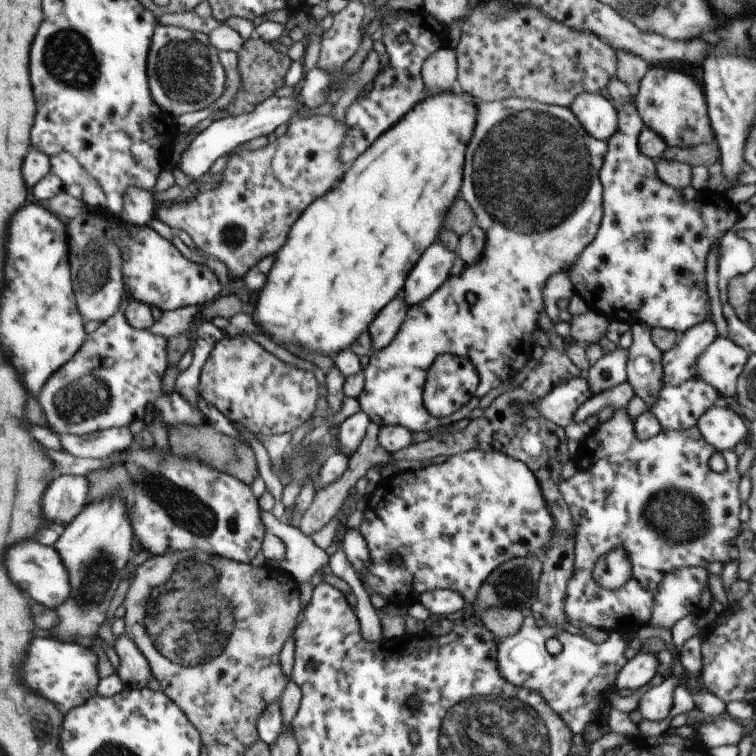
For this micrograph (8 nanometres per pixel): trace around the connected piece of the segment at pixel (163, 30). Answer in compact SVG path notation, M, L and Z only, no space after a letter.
M156 26L148 51L147 75L154 102L178 117L214 104L224 92L224 67L208 35L172 26Z

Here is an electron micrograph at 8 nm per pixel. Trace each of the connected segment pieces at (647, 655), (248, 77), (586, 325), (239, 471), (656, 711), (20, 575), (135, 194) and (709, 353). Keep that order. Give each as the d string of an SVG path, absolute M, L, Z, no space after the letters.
M644 650L638 651L633 658L626 661L617 674L614 687L617 691L635 691L642 688L656 676L658 664L657 654Z
M259 38L245 40L243 47L237 52L237 58L241 85L229 105L221 111L208 112L214 121L224 117L248 114L268 97L274 96L274 92L283 86L284 76L293 62L279 44L267 43Z
M586 311L574 316L570 322L570 336L576 343L587 348L590 344L598 343L606 334L609 324L610 321L603 314Z
M207 422L199 425L187 425L184 423L168 428L170 453L181 457L196 457L199 461L216 467L219 471L235 476L249 485L259 476L256 456L252 447L246 446L244 442L217 432Z
M670 675L660 684L649 689L639 698L638 709L646 720L664 720L672 714L674 689L679 684L678 676Z
M26 540L8 548L6 562L8 562L8 574L12 574L12 582L16 582L16 586L20 582L22 590L28 590L28 594L32 594L36 602L52 608L70 596L70 572L54 546L44 546L44 544L38 544L36 540Z
M140 187L128 188L123 196L123 208L119 220L125 224L139 227L150 224L156 216L158 205L154 200L155 191Z
M716 337L696 359L697 376L713 386L723 397L737 394L737 382L749 353L730 337Z

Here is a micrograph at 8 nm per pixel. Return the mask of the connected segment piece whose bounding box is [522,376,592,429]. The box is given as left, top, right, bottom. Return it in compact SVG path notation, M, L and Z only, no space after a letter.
M586 376L576 377L555 386L536 405L525 405L522 414L532 419L547 418L564 429L572 421L576 409L591 396Z

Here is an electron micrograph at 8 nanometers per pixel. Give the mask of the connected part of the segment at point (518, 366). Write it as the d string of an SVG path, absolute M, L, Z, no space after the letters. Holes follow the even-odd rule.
M518 97L475 103L478 110L476 134L466 150L460 194L472 206L478 218L477 225L486 232L484 250L475 263L465 265L457 276L450 275L434 294L412 306L394 340L382 350L370 354L364 362L365 385L357 399L361 410L381 427L402 425L412 432L428 432L470 418L472 410L480 406L480 398L511 379L537 354L538 346L532 340L532 334L540 328L538 314L545 310L542 289L552 275L568 274L580 253L595 239L601 225L603 186L599 174L607 151L606 141L590 136L576 115L566 107ZM446 353L467 358L475 366L479 382L474 396L459 411L448 418L435 419L424 406L423 388L430 365Z

